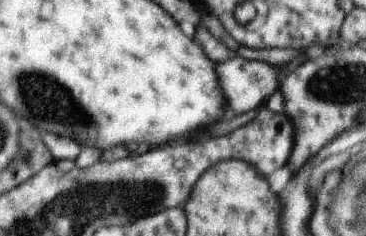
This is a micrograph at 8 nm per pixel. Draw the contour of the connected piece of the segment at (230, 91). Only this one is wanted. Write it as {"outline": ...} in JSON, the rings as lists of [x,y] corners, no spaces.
{"outline":[[[234,57],[216,65],[218,85],[226,97],[226,107],[234,111],[234,115],[256,109],[276,91],[280,67],[262,61],[246,61],[242,57]]]}

